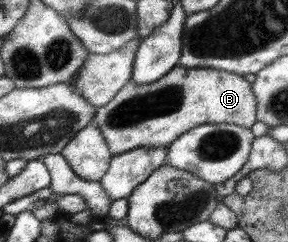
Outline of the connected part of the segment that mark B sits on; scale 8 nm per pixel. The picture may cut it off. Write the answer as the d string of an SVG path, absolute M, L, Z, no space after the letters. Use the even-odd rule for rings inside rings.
M176 65L161 79L149 85L137 85L132 80L128 81L106 105L96 109L91 121L104 137L110 155L114 156L138 147L170 145L182 132L204 123L231 123L251 128L256 122L255 105L256 100L254 100L249 77L209 68L187 69Z

